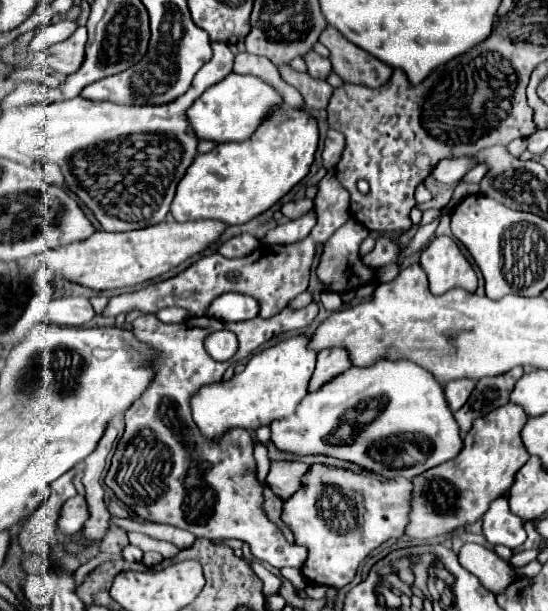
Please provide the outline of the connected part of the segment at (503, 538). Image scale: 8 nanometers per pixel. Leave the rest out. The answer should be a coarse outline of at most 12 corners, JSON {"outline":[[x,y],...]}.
{"outline":[[491,502],[483,536],[491,546],[517,550],[527,534],[523,520],[507,506]]}

